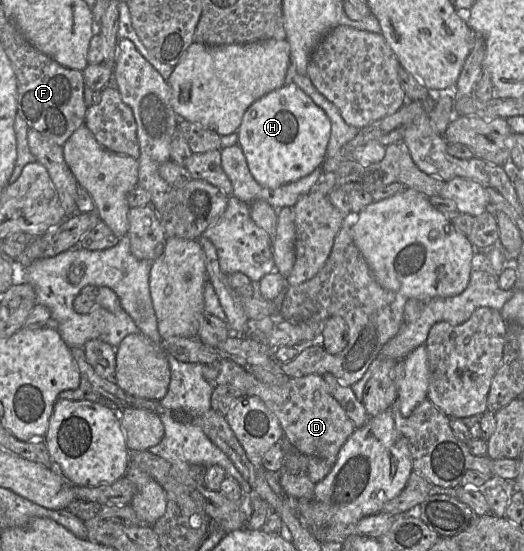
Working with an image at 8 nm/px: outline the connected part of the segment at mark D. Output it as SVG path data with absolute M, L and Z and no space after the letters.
M221 359L204 364L203 376L212 387L231 385L242 392L242 397L258 397L276 416L284 437L296 450L308 457L318 457L331 466L335 463L341 447L356 429L340 404L331 396L321 375L309 374L288 378L281 385L267 385L257 380L242 366Z

